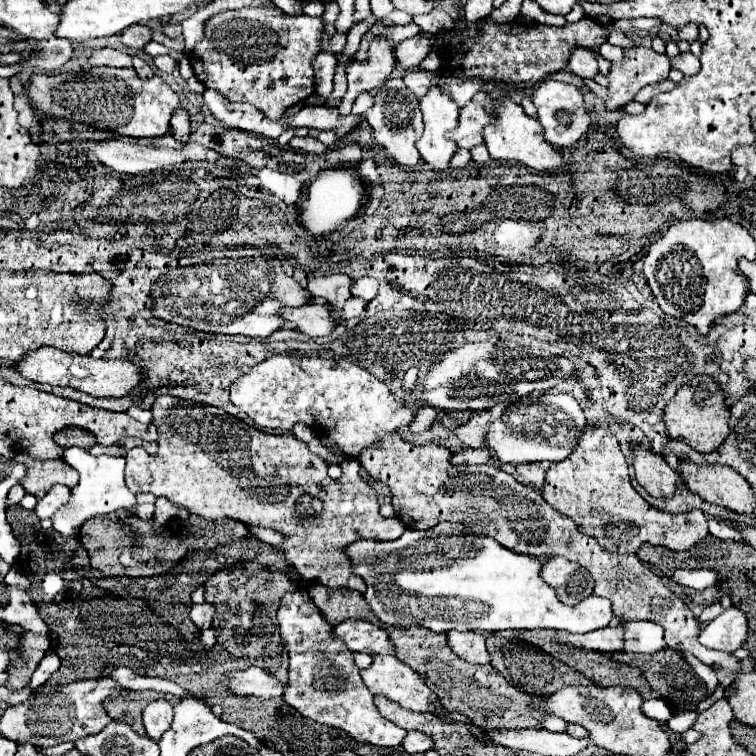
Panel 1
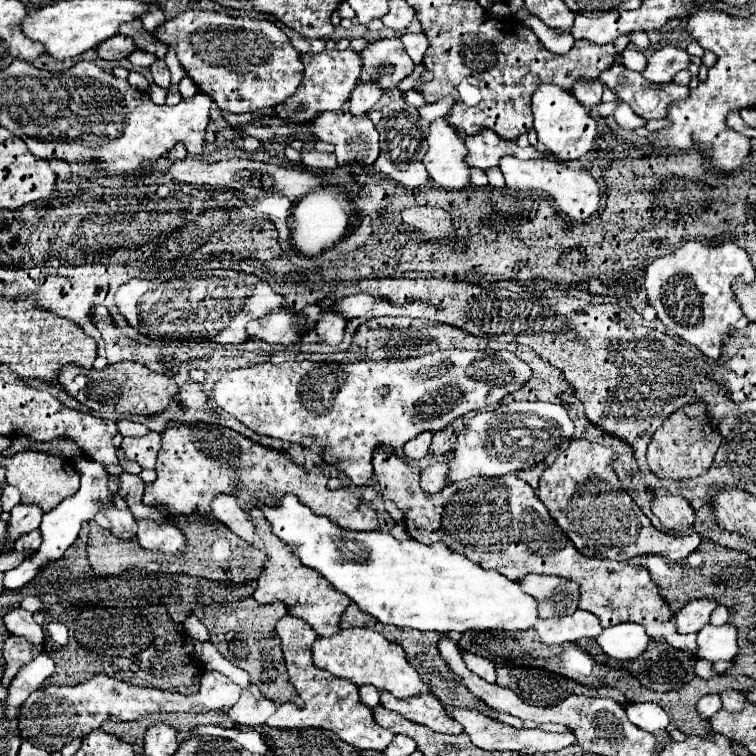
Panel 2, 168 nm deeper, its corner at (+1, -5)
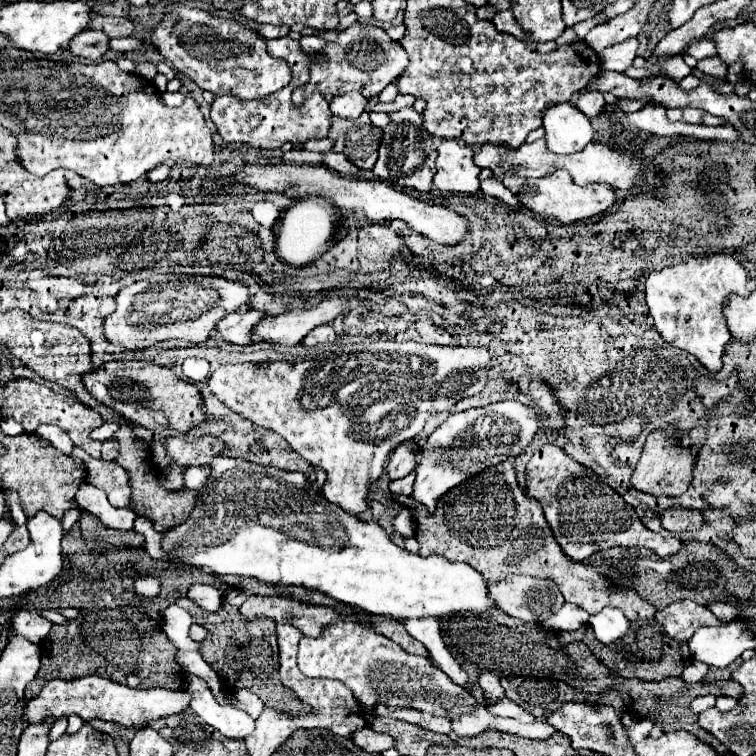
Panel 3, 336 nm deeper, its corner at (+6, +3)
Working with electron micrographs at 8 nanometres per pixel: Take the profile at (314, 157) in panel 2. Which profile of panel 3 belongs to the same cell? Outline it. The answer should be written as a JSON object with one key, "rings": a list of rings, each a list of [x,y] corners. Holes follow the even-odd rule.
{"rings":[[[324,153],[324,165],[338,171],[340,175],[350,175],[350,177],[356,177],[360,173],[360,169],[356,165],[352,165],[346,155],[340,155],[340,153]]]}

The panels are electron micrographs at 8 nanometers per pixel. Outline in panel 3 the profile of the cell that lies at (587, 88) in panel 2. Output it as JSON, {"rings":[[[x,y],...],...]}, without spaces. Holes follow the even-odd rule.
{"rings":[[[590,91],[590,93],[582,93],[582,95],[578,95],[578,99],[576,99],[576,107],[584,113],[584,115],[588,115],[588,117],[598,117],[602,111],[604,111],[604,97],[600,95],[600,93],[594,93],[594,91]]]}

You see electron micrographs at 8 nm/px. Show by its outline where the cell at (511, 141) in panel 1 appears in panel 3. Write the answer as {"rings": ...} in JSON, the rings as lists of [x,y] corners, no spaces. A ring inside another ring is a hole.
{"rings":[[[508,171],[502,183],[518,197],[518,201],[526,209],[536,213],[544,221],[556,221],[560,225],[572,225],[578,221],[586,221],[594,215],[606,213],[618,201],[610,187],[604,187],[604,185],[578,187],[568,175],[568,171],[554,171],[548,177],[540,177],[540,179],[522,179],[522,177],[514,177],[512,171]]]}

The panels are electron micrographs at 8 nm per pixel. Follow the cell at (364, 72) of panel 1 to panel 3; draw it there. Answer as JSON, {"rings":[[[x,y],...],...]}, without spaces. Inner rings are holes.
{"rings":[[[344,93],[344,95],[336,95],[332,101],[330,101],[330,109],[336,117],[342,117],[342,119],[356,119],[364,113],[366,109],[366,99],[360,99],[360,95],[356,93]]]}

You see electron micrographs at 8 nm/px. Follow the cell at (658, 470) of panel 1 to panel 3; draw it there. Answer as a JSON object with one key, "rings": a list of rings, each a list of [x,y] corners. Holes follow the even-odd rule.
{"rings":[[[668,509],[660,513],[662,527],[670,533],[684,533],[684,531],[698,531],[704,523],[704,517],[700,511],[688,511],[688,509]]]}

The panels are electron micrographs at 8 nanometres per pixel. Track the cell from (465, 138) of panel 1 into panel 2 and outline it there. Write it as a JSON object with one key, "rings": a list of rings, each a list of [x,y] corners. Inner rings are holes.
{"rings":[[[481,129],[475,135],[467,135],[465,147],[469,151],[465,157],[465,163],[469,167],[493,167],[503,155],[513,155],[517,159],[539,157],[539,151],[535,147],[519,147],[517,141],[507,141],[495,135],[491,129]]]}

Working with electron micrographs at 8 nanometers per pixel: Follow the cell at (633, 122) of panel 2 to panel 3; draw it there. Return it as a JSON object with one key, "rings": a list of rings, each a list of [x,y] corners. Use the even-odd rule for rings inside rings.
{"rings":[[[648,103],[644,109],[636,113],[628,113],[628,121],[638,129],[650,131],[654,135],[684,135],[694,139],[722,139],[722,141],[738,141],[738,135],[726,127],[704,127],[690,123],[672,123],[666,117],[666,107],[660,103]]]}

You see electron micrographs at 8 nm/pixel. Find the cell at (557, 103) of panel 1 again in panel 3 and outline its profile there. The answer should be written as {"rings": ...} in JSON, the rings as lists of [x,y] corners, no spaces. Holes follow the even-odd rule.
{"rings":[[[572,103],[548,107],[542,127],[546,129],[548,149],[558,155],[578,153],[594,139],[590,119]]]}

